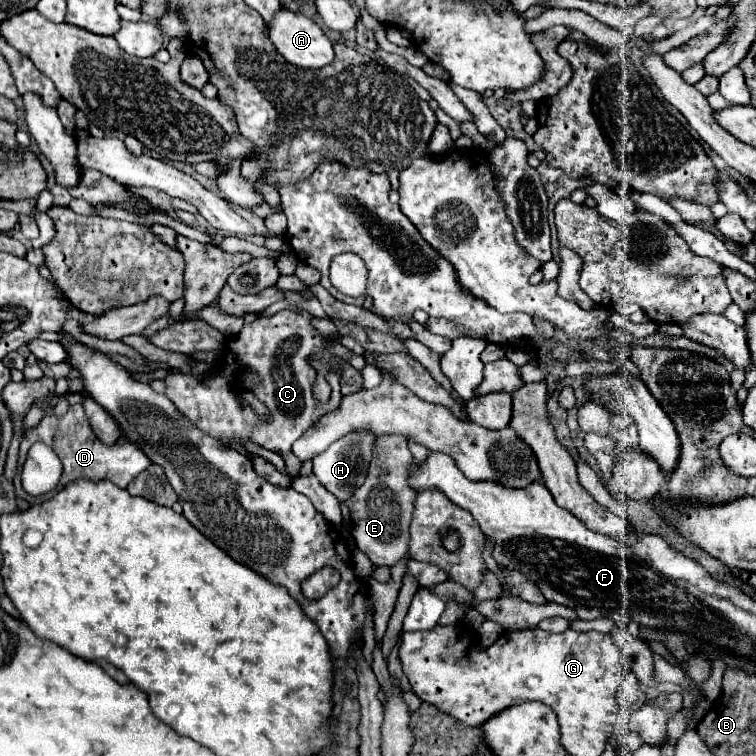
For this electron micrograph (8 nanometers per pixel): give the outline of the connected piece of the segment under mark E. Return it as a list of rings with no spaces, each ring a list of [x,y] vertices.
[[[382,436],[376,440],[376,444],[382,448],[378,456],[372,458],[370,468],[368,468],[368,478],[366,482],[346,500],[340,502],[342,508],[342,518],[346,528],[352,532],[358,548],[368,554],[368,558],[376,566],[394,566],[408,554],[408,544],[410,544],[410,520],[414,512],[414,502],[416,502],[416,492],[408,488],[408,466],[412,460],[408,440],[402,436]]]

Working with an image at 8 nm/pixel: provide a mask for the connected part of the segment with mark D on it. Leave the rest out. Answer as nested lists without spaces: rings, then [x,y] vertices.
[[[76,404],[76,406],[70,406],[70,410],[62,418],[44,416],[38,422],[38,426],[28,428],[24,432],[24,436],[22,436],[22,446],[20,446],[20,458],[18,458],[18,470],[16,470],[16,476],[14,476],[14,486],[16,486],[16,496],[24,498],[30,504],[46,500],[48,496],[52,496],[52,492],[44,494],[44,496],[30,496],[30,494],[26,494],[22,490],[20,472],[22,472],[22,464],[26,460],[28,448],[34,442],[48,444],[58,454],[58,458],[62,460],[64,472],[62,472],[60,488],[64,488],[66,484],[70,484],[76,478],[90,478],[90,480],[108,480],[110,478],[116,486],[126,488],[142,470],[146,470],[150,466],[150,460],[146,458],[146,454],[142,454],[138,448],[134,448],[134,444],[130,444],[130,440],[126,440],[124,436],[120,436],[112,446],[104,444],[102,440],[98,440],[98,436],[92,432],[92,428],[90,428],[90,424],[88,424],[88,420],[84,416],[84,408],[80,404]]]

